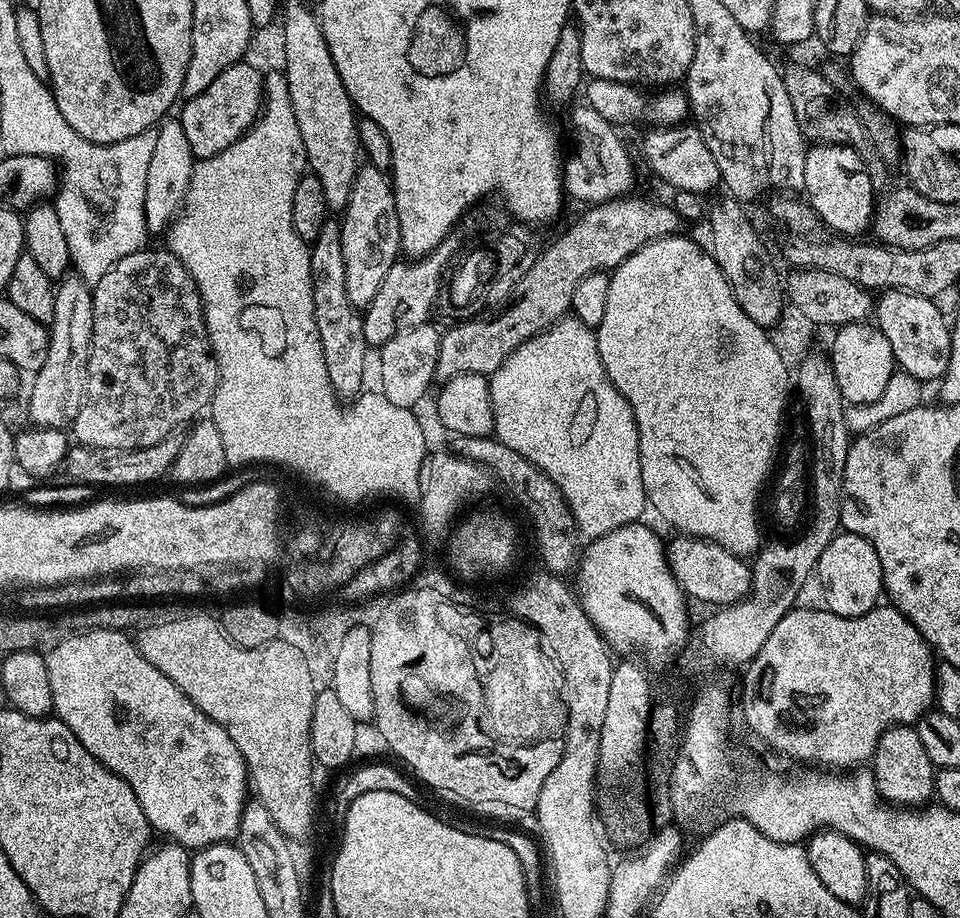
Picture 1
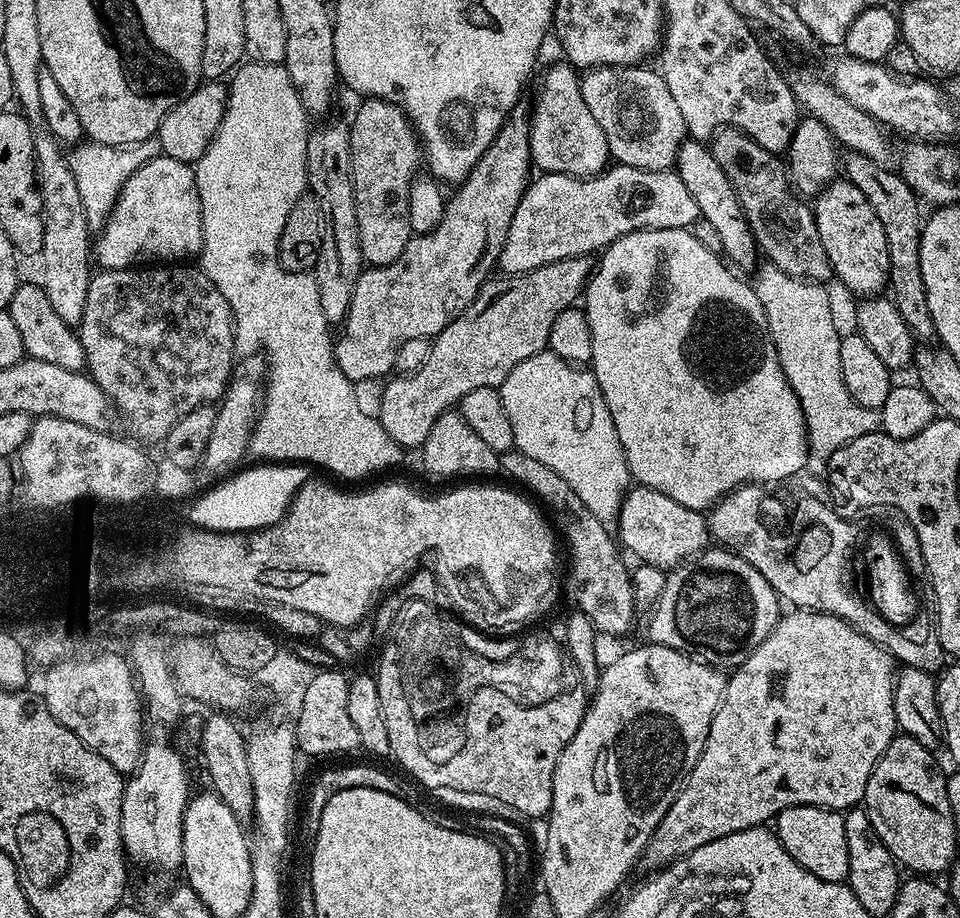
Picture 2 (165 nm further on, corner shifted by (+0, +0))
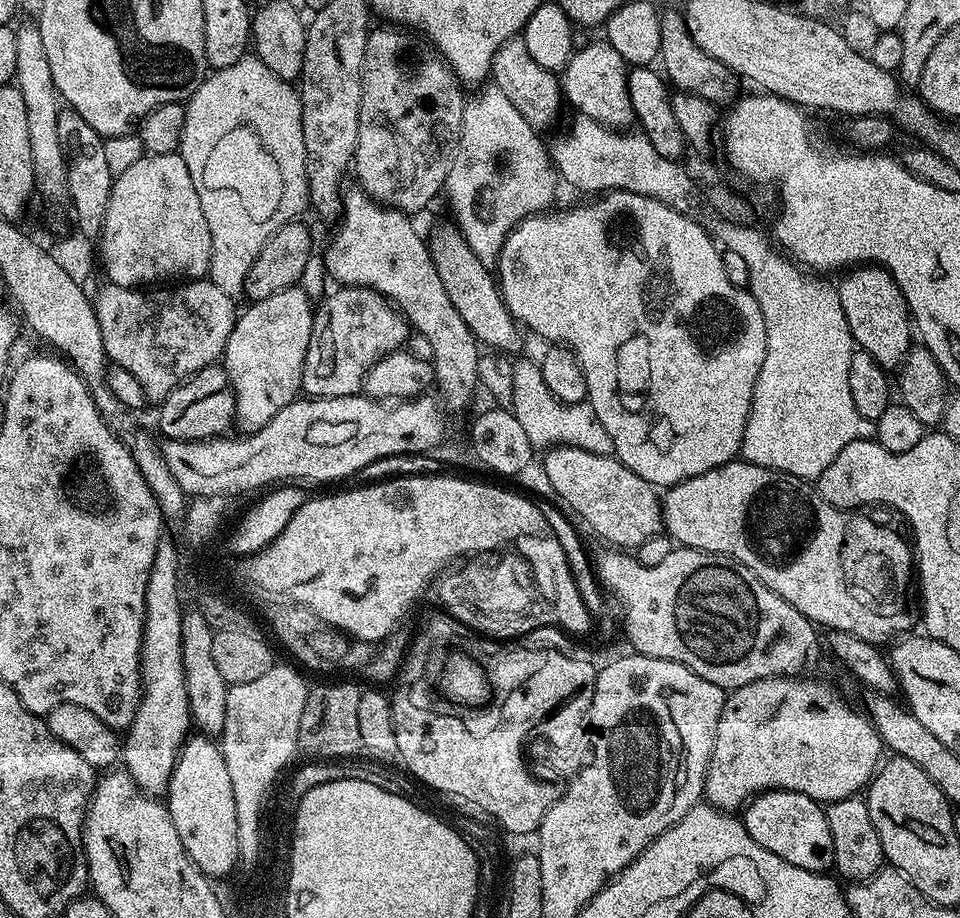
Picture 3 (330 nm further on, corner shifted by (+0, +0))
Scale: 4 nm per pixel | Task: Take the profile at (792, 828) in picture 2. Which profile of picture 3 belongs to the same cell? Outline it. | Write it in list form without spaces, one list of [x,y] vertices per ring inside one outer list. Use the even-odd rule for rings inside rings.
[[[777,788],[775,792],[762,792],[748,801],[742,812],[744,829],[770,854],[778,854],[790,866],[802,866],[821,874],[827,873],[834,865],[834,838],[830,834],[827,811],[821,801],[806,794],[787,792]]]

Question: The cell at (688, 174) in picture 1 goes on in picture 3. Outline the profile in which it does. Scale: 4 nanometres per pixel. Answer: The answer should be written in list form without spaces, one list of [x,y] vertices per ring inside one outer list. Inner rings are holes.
[[[599,38],[585,48],[577,47],[562,69],[562,96],[577,109],[581,116],[597,120],[607,128],[624,130],[633,123],[634,115],[628,93],[629,69],[614,46],[604,38]]]

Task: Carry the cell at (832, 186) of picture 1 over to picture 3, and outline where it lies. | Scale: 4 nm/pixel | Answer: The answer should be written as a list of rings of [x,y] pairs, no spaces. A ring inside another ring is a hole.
[[[856,266],[845,271],[840,278],[840,301],[855,347],[871,354],[874,362],[886,370],[899,369],[908,356],[908,349],[913,347],[914,325],[898,282],[894,282],[888,269],[883,266]]]

